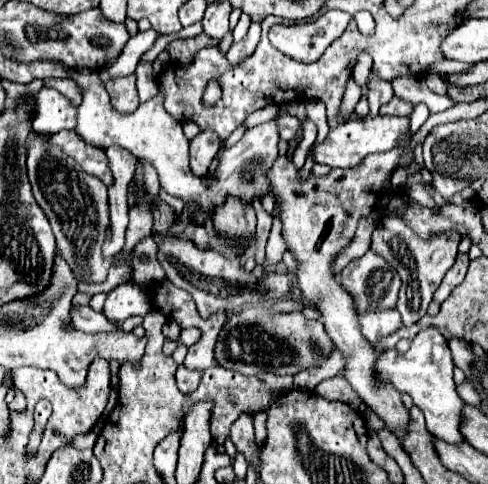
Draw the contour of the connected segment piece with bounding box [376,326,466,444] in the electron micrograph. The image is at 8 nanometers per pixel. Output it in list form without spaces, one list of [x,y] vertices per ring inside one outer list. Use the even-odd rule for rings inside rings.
[[[436,326],[422,328],[420,334],[412,340],[412,346],[408,348],[408,352],[398,356],[394,348],[388,348],[380,352],[376,360],[378,378],[382,382],[392,382],[400,392],[408,392],[414,404],[424,412],[428,432],[448,444],[466,442],[466,438],[460,436],[462,408],[466,406],[466,402],[456,392],[452,370],[454,370],[454,362],[452,362],[450,348],[444,336],[436,330]]]

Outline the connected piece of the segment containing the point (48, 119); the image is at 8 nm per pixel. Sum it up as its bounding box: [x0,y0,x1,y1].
[32,88,76,134]

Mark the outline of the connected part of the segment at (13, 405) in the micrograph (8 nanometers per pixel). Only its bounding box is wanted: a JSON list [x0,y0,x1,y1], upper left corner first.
[8,384,26,412]

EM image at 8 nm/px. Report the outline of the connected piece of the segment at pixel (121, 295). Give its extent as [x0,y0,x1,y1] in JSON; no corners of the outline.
[104,282,152,322]

